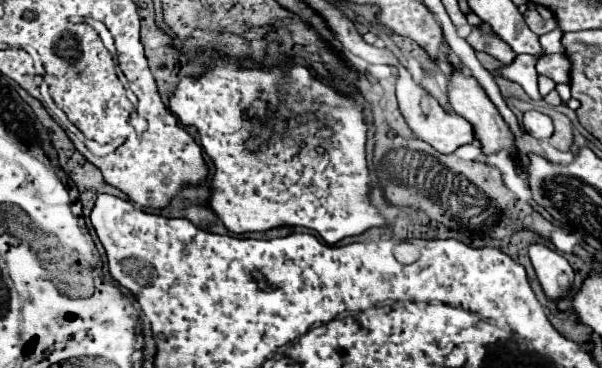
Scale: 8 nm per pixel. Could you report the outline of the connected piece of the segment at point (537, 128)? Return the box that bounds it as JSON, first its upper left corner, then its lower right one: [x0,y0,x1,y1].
[524,111,552,139]

